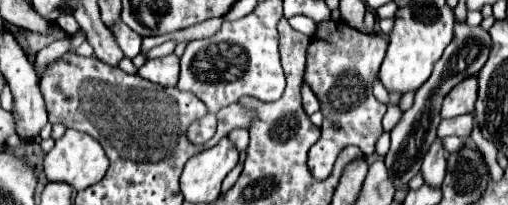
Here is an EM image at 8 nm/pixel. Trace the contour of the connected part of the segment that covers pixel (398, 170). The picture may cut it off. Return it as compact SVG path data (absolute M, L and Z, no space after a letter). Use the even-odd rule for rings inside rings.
M467 22L455 24L455 38L445 48L445 54L437 60L437 66L433 66L433 74L429 76L429 82L421 86L415 94L415 104L403 114L401 122L391 130L391 152L385 156L385 166L389 170L389 178L395 188L401 184L407 184L421 168L421 158L425 156L425 150L433 144L437 138L437 124L441 122L441 102L445 94L449 92L449 86L457 86L469 76L475 76L487 62L491 48L491 36L481 26L469 26Z

